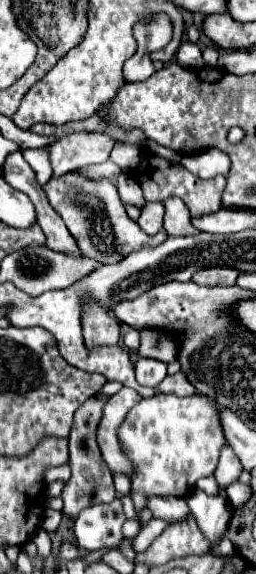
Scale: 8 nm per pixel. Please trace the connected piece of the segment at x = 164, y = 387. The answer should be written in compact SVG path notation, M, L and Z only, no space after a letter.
M178 371L176 375L166 375L166 379L158 385L160 393L172 393L178 397L186 397L186 395L194 395L196 389L190 385L190 381L184 377L182 371Z

